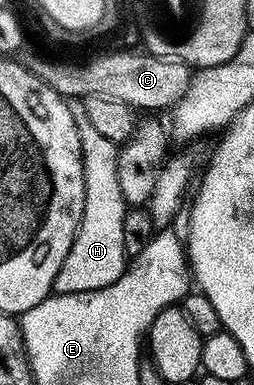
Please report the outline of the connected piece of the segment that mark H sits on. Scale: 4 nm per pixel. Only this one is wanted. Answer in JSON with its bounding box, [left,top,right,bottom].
[52,99,130,295]

